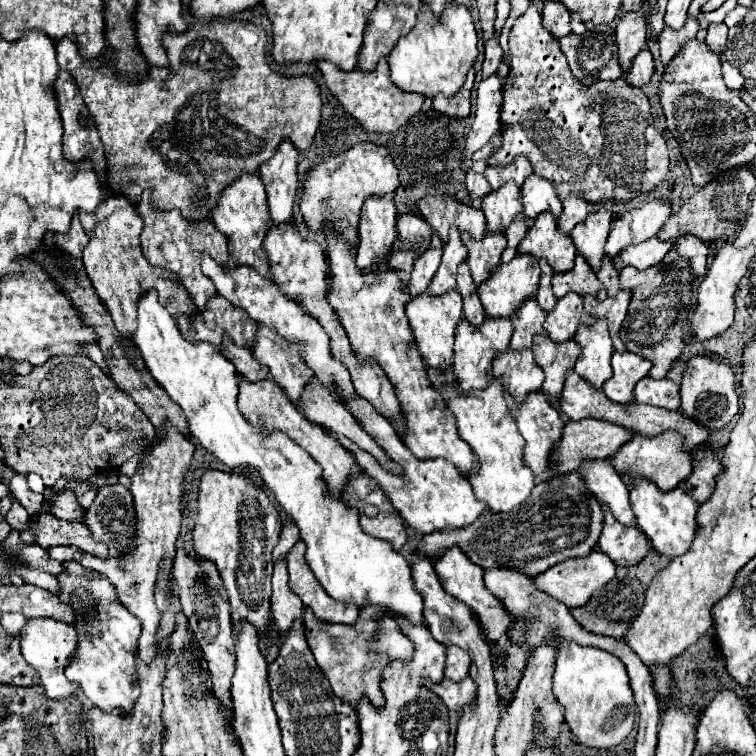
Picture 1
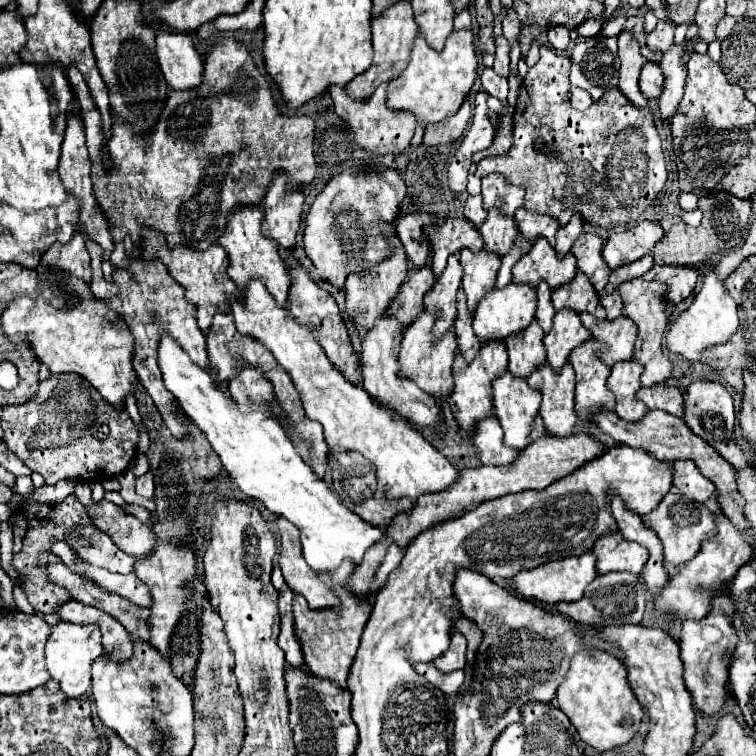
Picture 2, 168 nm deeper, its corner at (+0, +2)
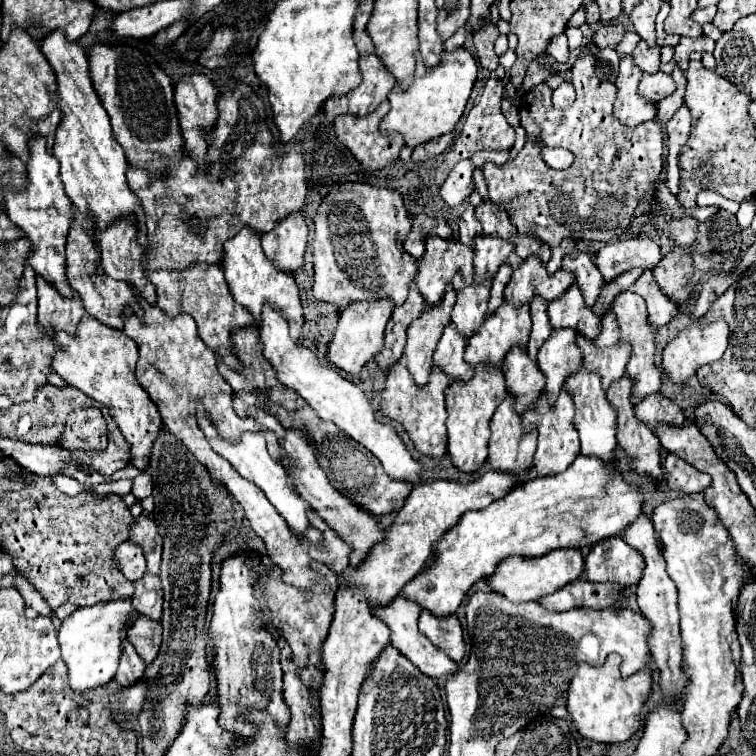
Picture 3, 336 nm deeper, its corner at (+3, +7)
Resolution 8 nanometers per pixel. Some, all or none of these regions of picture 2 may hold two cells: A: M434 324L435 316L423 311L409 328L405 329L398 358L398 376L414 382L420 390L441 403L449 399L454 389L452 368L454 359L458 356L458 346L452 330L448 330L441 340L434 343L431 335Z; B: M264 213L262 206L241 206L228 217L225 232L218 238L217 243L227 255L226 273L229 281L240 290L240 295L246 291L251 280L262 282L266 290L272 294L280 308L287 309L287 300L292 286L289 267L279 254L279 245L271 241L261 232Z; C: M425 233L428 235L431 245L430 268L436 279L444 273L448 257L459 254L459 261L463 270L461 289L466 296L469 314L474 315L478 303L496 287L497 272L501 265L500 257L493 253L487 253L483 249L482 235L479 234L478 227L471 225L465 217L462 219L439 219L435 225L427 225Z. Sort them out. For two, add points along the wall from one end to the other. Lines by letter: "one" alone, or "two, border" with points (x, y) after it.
A: one
B: one
C: two, border (483, 249), (472, 252), (469, 249), (463, 248), (458, 253)

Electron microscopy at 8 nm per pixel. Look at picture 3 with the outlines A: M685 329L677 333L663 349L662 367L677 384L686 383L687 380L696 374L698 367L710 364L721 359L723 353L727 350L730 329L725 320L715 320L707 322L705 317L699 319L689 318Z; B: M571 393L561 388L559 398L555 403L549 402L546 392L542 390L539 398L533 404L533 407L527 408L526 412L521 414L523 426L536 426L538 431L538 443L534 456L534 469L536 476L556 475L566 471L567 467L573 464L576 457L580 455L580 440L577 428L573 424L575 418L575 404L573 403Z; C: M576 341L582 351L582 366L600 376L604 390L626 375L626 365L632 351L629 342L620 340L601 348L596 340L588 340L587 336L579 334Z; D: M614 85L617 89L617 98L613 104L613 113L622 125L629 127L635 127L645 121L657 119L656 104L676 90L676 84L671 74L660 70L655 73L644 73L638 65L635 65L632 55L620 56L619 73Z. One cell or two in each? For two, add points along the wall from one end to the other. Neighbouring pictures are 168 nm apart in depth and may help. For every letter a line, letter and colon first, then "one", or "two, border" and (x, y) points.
A: one
B: one
C: one
D: two, border (643, 72), (640, 76), (637, 92), (646, 100), (655, 104)

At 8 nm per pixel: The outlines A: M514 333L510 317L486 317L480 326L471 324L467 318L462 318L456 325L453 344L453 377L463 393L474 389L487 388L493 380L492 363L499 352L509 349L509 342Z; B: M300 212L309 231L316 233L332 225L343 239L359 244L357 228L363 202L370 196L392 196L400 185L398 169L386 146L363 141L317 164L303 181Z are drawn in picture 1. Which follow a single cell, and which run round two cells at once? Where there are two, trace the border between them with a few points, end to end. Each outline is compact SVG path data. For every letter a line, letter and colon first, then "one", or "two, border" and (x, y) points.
A: one
B: one

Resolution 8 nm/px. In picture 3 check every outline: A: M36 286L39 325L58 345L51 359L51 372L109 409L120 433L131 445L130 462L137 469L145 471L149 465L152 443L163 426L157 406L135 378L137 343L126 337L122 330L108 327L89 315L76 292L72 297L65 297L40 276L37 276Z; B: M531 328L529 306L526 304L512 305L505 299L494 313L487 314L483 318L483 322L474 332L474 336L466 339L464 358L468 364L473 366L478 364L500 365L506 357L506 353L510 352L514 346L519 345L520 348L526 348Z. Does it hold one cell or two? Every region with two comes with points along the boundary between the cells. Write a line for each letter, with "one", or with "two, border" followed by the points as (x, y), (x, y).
A: two, border (85, 311), (75, 326), (73, 333), (51, 331), (48, 334)
B: one

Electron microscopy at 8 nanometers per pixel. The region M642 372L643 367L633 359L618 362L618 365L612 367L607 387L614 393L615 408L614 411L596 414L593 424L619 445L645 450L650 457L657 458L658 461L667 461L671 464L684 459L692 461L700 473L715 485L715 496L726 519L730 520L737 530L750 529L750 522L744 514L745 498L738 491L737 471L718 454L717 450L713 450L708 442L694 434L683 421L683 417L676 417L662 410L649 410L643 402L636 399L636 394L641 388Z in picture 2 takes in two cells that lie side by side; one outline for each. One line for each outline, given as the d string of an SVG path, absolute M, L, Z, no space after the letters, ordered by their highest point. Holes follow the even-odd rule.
M630 359L626 362L618 362L611 369L611 374L607 381L607 387L616 399L614 413L623 422L636 423L642 421L649 412L649 408L636 399L636 394L641 388L641 375L643 367Z
M649 410L642 421L628 423L623 422L613 411L603 411L595 415L593 424L619 445L645 450L650 457L657 458L658 461L667 461L671 464L684 459L692 461L700 473L715 485L715 496L726 519L730 520L737 530L746 531L751 528L744 514L745 498L738 491L737 471L718 454L717 450L713 450L708 442L694 434L683 421L683 417L676 417L662 410Z

